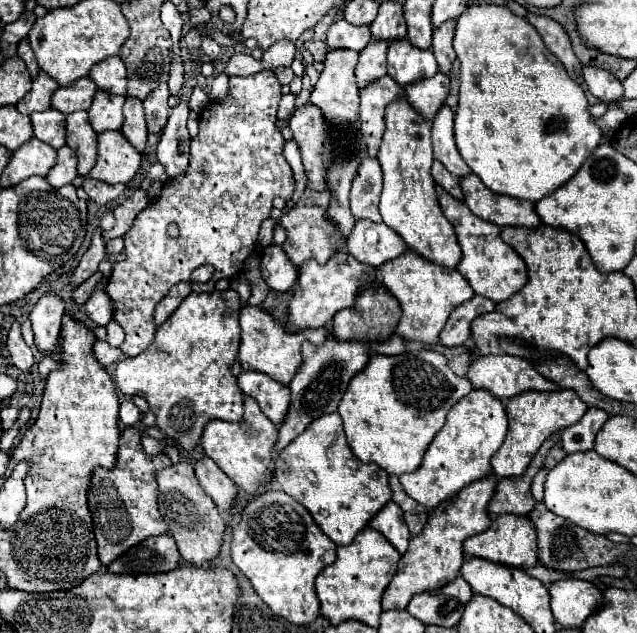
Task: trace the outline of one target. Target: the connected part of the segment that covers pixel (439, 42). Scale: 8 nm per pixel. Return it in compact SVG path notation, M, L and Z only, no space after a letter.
M456 20L444 22L442 26L438 26L434 30L434 40L432 40L432 52L436 56L438 68L448 74L452 62L456 60L456 52L452 48L452 38L454 38L454 30L456 30Z

